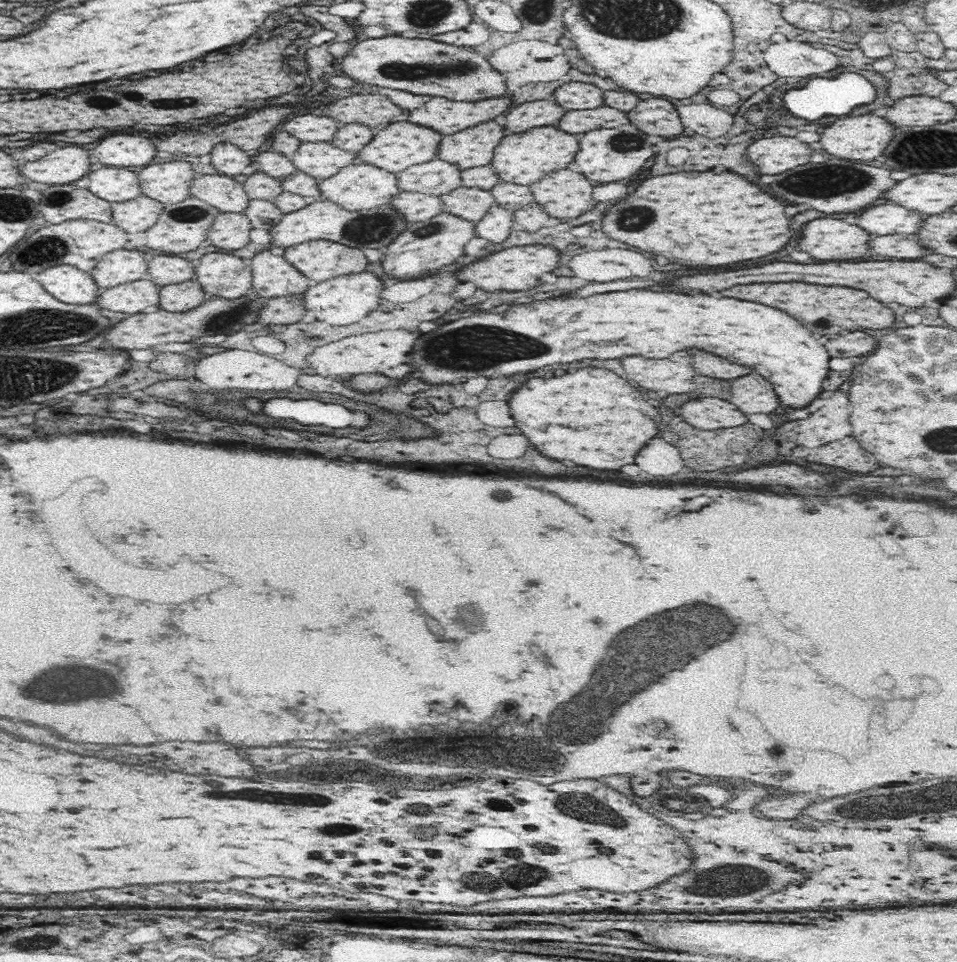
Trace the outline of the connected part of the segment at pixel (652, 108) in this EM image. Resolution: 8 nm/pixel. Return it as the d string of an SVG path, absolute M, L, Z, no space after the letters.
M669 98L642 99L628 115L632 123L650 137L679 137L684 132L679 110Z

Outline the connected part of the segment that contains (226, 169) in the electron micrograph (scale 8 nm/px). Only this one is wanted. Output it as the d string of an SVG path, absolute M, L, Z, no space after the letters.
M217 142L211 152L210 170L228 176L241 177L246 166L252 164L251 152L227 142Z

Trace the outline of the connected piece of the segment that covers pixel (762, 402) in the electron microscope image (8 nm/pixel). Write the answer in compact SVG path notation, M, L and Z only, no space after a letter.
M760 374L736 378L731 384L731 400L745 415L770 414L782 406L773 383Z

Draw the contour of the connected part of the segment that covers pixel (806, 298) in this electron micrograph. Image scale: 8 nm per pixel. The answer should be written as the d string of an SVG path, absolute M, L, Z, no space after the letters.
M774 282L774 284L746 284L720 292L722 296L732 296L740 300L762 302L774 308L780 308L794 316L800 324L814 332L814 338L826 336L834 340L842 336L844 331L862 331L869 329L873 333L890 329L896 318L894 310L884 306L882 301L874 300L868 292L846 286L820 286L820 284L802 284L802 282Z

